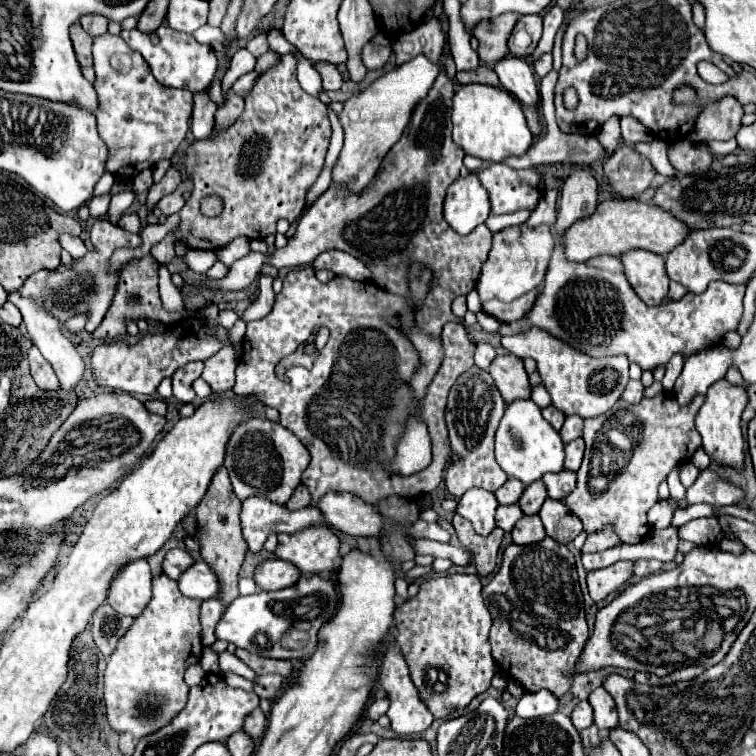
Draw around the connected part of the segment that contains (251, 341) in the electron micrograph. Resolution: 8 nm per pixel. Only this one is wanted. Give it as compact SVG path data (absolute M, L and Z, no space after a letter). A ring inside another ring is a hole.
M306 266L300 270L288 272L284 278L284 288L276 296L274 308L268 316L262 320L248 322L248 330L242 342L244 354L240 358L240 364L236 368L236 384L232 392L236 396L256 396L258 402L272 406L280 412L280 424L288 430L292 430L302 444L308 448L312 460L306 472L302 474L302 484L310 490L312 494L312 504L320 500L326 492L352 492L366 500L368 504L376 504L388 496L404 496L404 498L416 498L418 494L430 494L438 488L442 482L442 474L446 466L452 460L458 460L448 444L448 430L444 424L444 408L446 408L446 398L460 374L464 374L468 368L474 366L474 352L476 344L470 340L468 330L460 322L448 322L442 330L442 348L444 348L444 358L442 364L432 378L428 386L428 394L420 400L416 400L414 390L410 386L410 378L414 372L420 368L420 354L414 350L414 344L408 340L408 336L400 330L410 330L412 328L412 310L410 304L404 296L396 296L370 280L358 282L348 276L334 276L330 282L322 284L314 276L314 268ZM400 314L398 316L398 326L392 326L386 322L386 316ZM322 326L330 330L330 340L316 358L314 366L308 370L304 366L290 368L284 378L276 376L276 366L282 358L292 354L302 342L306 342L312 334L316 334ZM410 414L420 416L430 432L432 438L432 462L428 468L422 472L416 472L412 476L402 476L398 472L390 470L390 464L396 456L396 446L400 438L406 432L406 422ZM324 460L336 460L334 472L326 472L322 468Z

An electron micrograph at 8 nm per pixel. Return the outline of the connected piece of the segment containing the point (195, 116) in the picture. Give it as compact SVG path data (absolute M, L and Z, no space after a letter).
M208 90L194 92L194 110L192 110L192 134L196 140L204 140L214 130L214 114L218 106L210 100Z

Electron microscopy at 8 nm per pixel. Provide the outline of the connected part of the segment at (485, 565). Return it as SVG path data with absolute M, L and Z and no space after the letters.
M454 514L452 524L456 528L460 544L472 552L472 562L476 564L478 576L488 576L490 572L494 572L496 556L498 556L498 548L504 532L496 526L488 536L480 536L474 532L470 522L464 520L460 514Z

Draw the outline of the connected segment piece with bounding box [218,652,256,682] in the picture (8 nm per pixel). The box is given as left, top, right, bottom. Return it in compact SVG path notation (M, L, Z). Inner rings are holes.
M230 652L218 654L218 666L220 666L220 674L234 672L234 674L238 674L238 676L250 680L250 682L256 680L256 672L250 670L242 660L238 660L238 658L236 658L234 654L230 654Z

